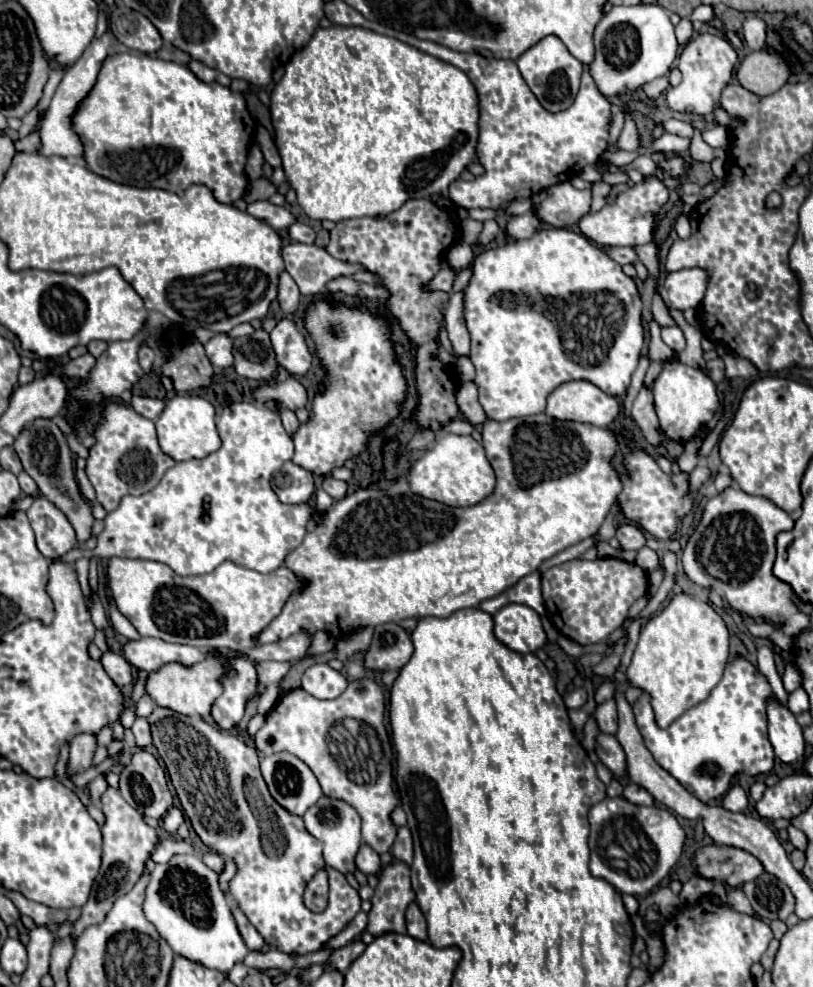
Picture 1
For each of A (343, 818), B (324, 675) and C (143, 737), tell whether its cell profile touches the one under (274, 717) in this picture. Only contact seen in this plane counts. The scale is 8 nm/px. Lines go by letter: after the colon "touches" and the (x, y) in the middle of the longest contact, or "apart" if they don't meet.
A: touches (352, 807)
B: touches (322, 698)
C: apart

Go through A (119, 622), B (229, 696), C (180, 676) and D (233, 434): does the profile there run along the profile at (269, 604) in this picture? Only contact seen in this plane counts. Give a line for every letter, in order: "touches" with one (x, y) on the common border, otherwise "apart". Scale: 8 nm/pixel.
A: touches (121, 613)
B: touches (247, 657)
C: touches (232, 651)
D: touches (195, 574)

